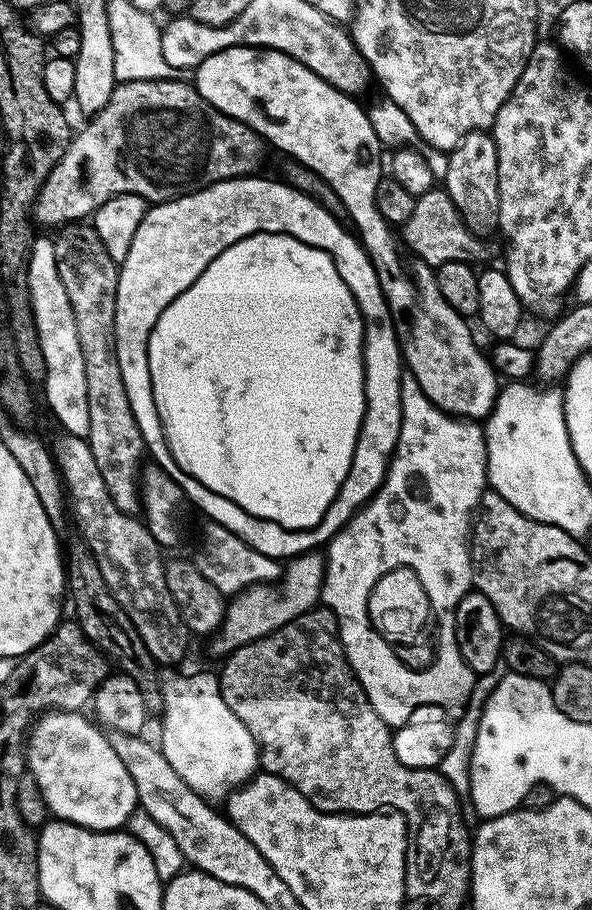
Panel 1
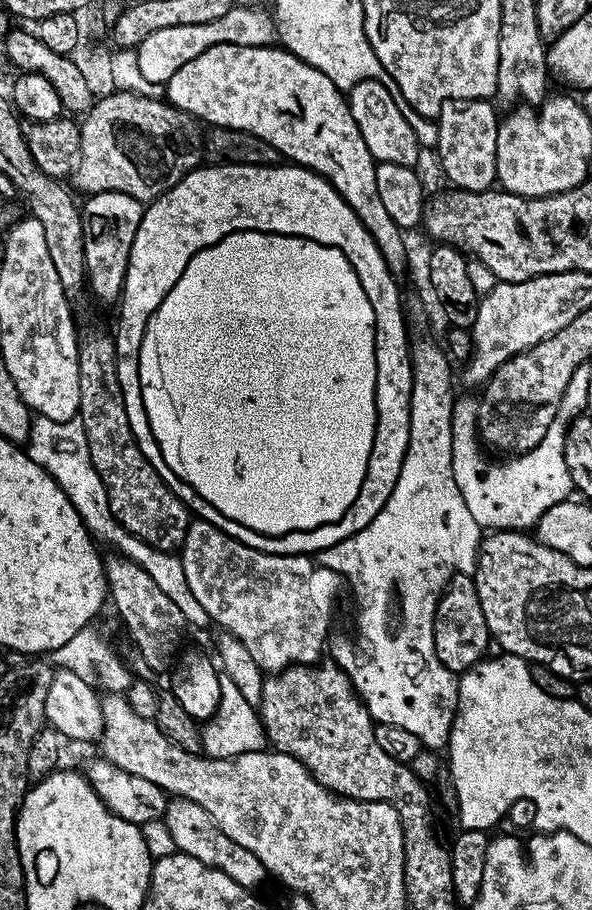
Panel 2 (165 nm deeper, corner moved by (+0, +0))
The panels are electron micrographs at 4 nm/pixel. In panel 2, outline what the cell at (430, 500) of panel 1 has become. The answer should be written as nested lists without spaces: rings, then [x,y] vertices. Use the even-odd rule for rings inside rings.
[[[405,303],[404,323],[408,330],[408,350],[412,361],[412,393],[410,394],[410,434],[408,435],[408,449],[404,455],[402,462],[402,470],[398,474],[398,482],[394,486],[394,490],[390,494],[390,498],[386,502],[386,506],[382,506],[382,510],[373,518],[368,525],[362,530],[358,530],[352,536],[352,542],[346,542],[348,546],[376,546],[376,596],[382,596],[386,600],[386,596],[390,594],[390,588],[394,584],[398,584],[398,588],[404,592],[404,632],[400,634],[400,638],[396,638],[396,642],[390,642],[390,662],[374,662],[374,674],[353,674],[352,685],[356,688],[356,693],[359,694],[361,700],[364,701],[368,712],[377,724],[393,724],[394,726],[402,726],[402,730],[410,730],[410,734],[414,734],[420,739],[421,745],[425,749],[440,750],[448,743],[448,733],[452,730],[452,723],[456,717],[456,703],[458,702],[458,678],[450,678],[442,676],[442,678],[426,678],[422,674],[428,672],[428,662],[430,662],[430,654],[435,654],[434,650],[434,614],[436,607],[440,601],[440,595],[444,593],[444,588],[450,582],[450,578],[457,574],[472,574],[476,571],[476,553],[480,551],[480,541],[482,539],[482,529],[478,522],[474,520],[473,515],[466,508],[463,502],[462,493],[458,490],[458,485],[454,480],[454,468],[452,462],[452,436],[451,436],[451,418],[452,406],[454,401],[454,393],[452,394],[452,364],[448,361],[448,356],[432,341],[432,332],[428,329],[428,316],[416,304]]]

